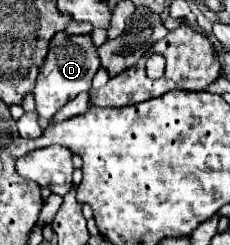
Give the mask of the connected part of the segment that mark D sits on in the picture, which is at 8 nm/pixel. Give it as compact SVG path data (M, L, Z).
M57 33L51 39L49 45L49 55L43 63L43 67L39 69L39 79L35 85L35 103L37 103L37 115L39 115L39 125L41 129L45 129L53 115L71 99L75 99L81 91L91 89L91 81L99 69L99 57L95 55L95 45L91 43L89 35L65 35L65 33Z

